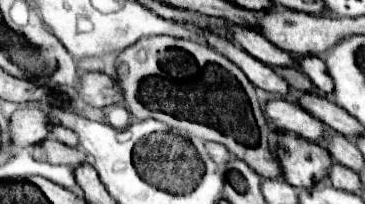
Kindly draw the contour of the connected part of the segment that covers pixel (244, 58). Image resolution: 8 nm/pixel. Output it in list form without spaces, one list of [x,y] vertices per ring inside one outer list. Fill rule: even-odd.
[[[197,29],[197,31],[207,39],[207,43],[213,49],[217,49],[225,57],[229,57],[237,67],[241,67],[243,73],[249,77],[249,81],[255,87],[265,89],[269,93],[277,93],[281,97],[287,97],[291,93],[291,87],[287,85],[287,81],[277,71],[273,71],[273,67],[267,67],[265,63],[253,59],[247,51],[239,49],[237,45],[227,41],[223,35],[217,35],[217,33],[211,33],[211,31],[203,31],[203,29]]]

